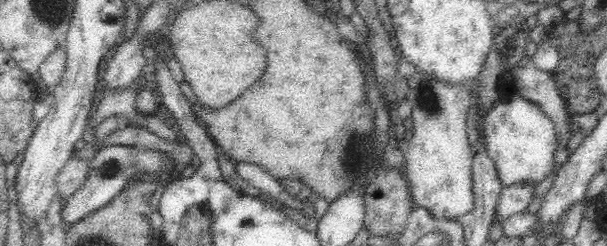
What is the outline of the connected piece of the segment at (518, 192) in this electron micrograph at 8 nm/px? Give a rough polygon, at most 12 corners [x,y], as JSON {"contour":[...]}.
{"contour":[[534,184],[504,188],[493,221],[503,225],[509,216],[525,211]]}

